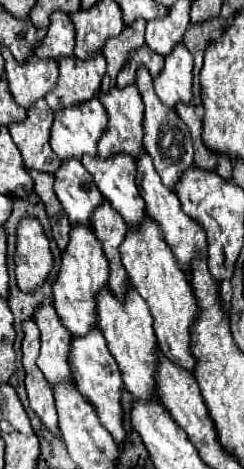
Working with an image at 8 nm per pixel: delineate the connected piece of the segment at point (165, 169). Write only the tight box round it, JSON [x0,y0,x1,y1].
[135,68,193,188]

